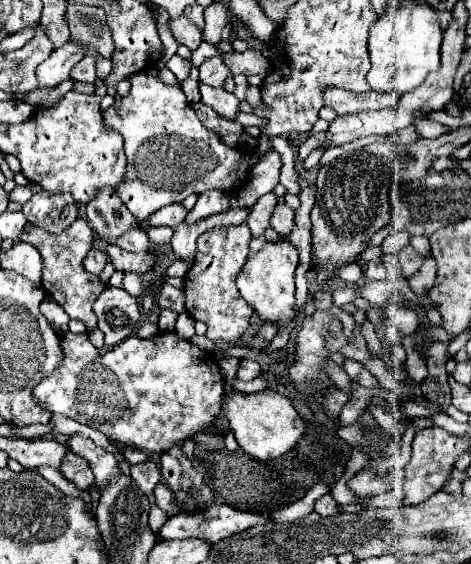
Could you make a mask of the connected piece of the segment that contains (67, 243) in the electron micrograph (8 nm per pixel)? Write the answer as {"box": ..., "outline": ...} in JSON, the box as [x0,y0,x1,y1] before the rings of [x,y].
{"box":[21,219,105,329],"outline":[[[77,219],[69,229],[65,229],[65,233],[59,235],[51,235],[45,233],[43,229],[37,229],[35,225],[25,225],[23,233],[21,233],[21,241],[31,243],[33,247],[37,247],[37,251],[43,257],[43,277],[41,277],[41,285],[43,289],[47,289],[47,295],[59,303],[69,317],[79,319],[87,325],[87,329],[95,329],[95,313],[93,313],[93,303],[99,297],[101,289],[105,289],[105,285],[99,283],[97,277],[93,277],[91,273],[87,273],[83,269],[83,259],[89,253],[89,249],[93,247],[93,231],[87,225],[85,219]]]}

